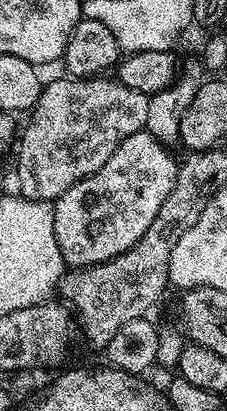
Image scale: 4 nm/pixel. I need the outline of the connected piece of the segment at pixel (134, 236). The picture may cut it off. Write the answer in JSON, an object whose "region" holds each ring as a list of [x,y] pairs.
{"region":[[[142,130],[138,134],[128,136],[108,156],[104,168],[68,188],[64,196],[60,196],[53,203],[54,231],[56,232],[56,244],[60,244],[60,256],[67,267],[95,266],[104,264],[132,248],[144,232],[148,232],[148,224],[156,220],[156,212],[160,212],[160,204],[168,200],[168,196],[174,187],[174,178],[178,175],[179,163],[169,154],[167,143],[156,140],[148,131]]]}

